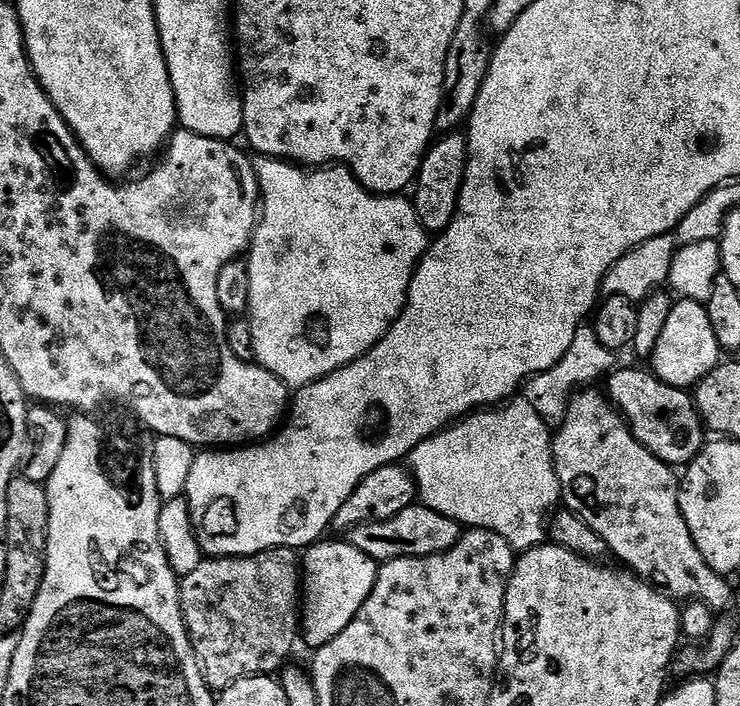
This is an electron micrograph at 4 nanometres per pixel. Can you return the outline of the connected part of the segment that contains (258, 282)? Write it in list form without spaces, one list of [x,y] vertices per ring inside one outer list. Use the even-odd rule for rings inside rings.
[[[260,156],[254,164],[256,181],[260,183],[260,199],[262,211],[258,216],[256,233],[246,253],[248,269],[250,270],[250,302],[248,312],[254,334],[254,344],[260,344],[256,352],[256,363],[261,368],[273,372],[289,389],[299,390],[307,384],[321,380],[323,376],[345,368],[347,364],[364,356],[392,328],[392,323],[399,318],[408,303],[410,282],[414,278],[416,268],[424,253],[428,251],[430,234],[422,226],[416,213],[416,205],[411,199],[403,200],[400,194],[377,196],[360,185],[356,175],[343,166],[320,166],[315,170],[305,170],[287,160],[278,160],[271,156]]]

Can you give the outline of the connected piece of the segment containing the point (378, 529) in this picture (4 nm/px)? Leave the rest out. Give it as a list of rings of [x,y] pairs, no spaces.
[[[419,502],[412,504],[402,514],[394,514],[389,520],[371,520],[368,524],[360,524],[347,533],[347,543],[354,545],[362,554],[371,560],[387,562],[411,556],[433,556],[449,552],[460,541],[462,526],[454,518],[446,518],[446,514],[438,514],[438,510],[430,510]]]

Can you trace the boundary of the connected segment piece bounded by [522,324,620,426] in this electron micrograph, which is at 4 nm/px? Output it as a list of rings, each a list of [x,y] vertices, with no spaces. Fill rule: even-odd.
[[[583,324],[571,343],[570,350],[566,352],[554,367],[540,372],[531,379],[525,381],[522,388],[523,399],[530,402],[530,406],[537,410],[539,416],[550,426],[558,426],[563,423],[569,410],[569,402],[577,390],[593,385],[596,379],[603,379],[614,372],[619,365],[617,353],[612,352],[598,338],[593,325]]]

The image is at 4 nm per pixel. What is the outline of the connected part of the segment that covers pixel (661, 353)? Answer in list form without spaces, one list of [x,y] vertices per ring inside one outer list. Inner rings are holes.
[[[677,299],[650,357],[651,371],[662,382],[688,390],[706,378],[706,374],[710,374],[721,360],[722,349],[718,338],[714,338],[714,326],[710,326],[707,307],[693,300]]]

